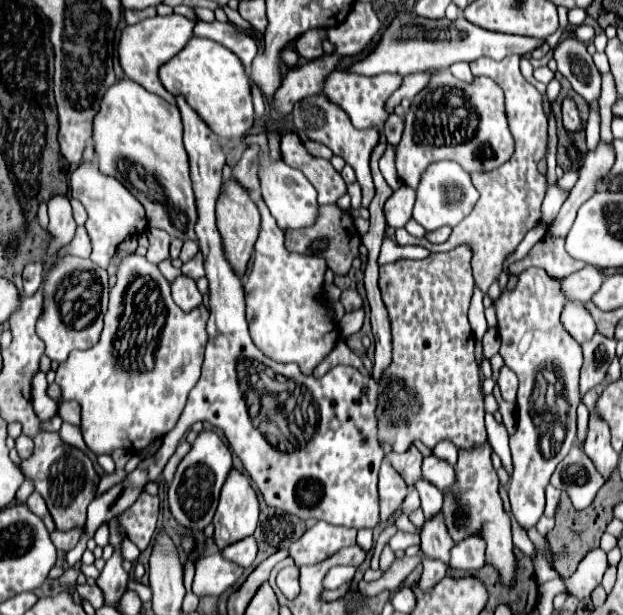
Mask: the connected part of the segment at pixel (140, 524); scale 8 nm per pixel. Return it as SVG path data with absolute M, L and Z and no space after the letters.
M144 493L144 499L138 499L134 503L134 509L124 511L124 524L122 525L128 533L128 539L144 551L148 543L152 541L152 535L156 531L156 519L158 519L158 497L152 497Z

